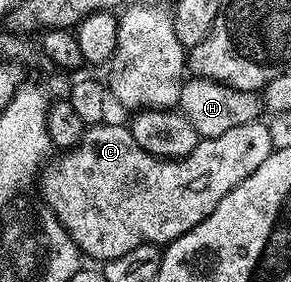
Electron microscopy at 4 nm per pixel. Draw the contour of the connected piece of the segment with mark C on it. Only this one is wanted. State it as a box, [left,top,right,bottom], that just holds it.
[41,120,272,263]

